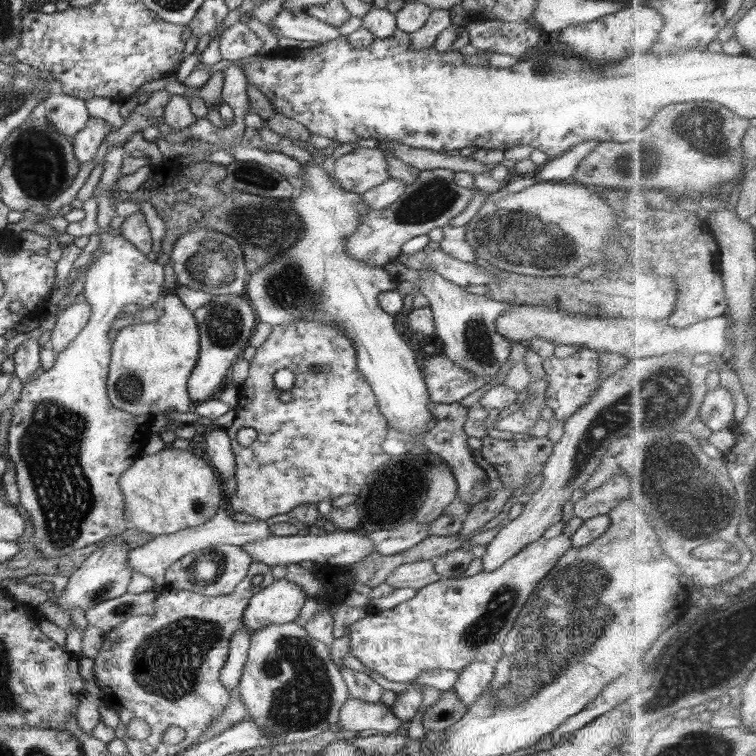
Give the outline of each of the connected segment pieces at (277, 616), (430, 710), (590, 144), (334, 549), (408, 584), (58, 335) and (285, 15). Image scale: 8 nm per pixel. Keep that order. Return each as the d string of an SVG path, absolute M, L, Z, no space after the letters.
M275 579L250 598L242 623L248 627L250 634L271 624L291 623L299 618L307 599L301 586L286 579Z
M453 689L442 691L440 699L426 708L422 724L428 731L443 731L460 720L466 712L466 705Z
M586 140L573 146L573 149L558 156L558 158L546 160L546 162L535 170L538 181L566 182L576 172L580 160L592 152L592 148L598 146L598 141Z
M329 527L329 531L324 536L294 535L294 536L268 536L266 540L261 542L245 545L243 550L248 552L254 561L260 561L268 566L284 566L288 564L296 564L310 560L313 563L321 563L334 566L349 566L366 558L375 552L375 545L368 537L362 536L359 531L350 529L334 529Z
M426 560L400 565L388 574L385 582L394 588L413 588L418 591L440 578L435 571L434 561Z
M76 302L58 314L58 322L45 339L53 347L54 354L65 350L76 336L86 327L91 316L91 305L84 302Z
M284 9L267 25L275 36L284 36L292 40L306 40L306 42L327 43L340 37L338 27L330 26L303 9Z

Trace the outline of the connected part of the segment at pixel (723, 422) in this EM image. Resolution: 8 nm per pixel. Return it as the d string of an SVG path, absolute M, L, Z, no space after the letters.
M719 385L708 392L706 399L701 411L702 421L716 432L733 428L736 421L736 398L732 390Z

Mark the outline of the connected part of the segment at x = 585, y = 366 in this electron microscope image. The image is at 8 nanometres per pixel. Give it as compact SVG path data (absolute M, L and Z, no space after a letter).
M581 347L575 354L566 358L558 358L554 354L543 360L543 368L547 375L548 388L546 388L547 407L554 411L554 417L558 421L567 421L572 413L591 401L597 388L602 388L605 384L599 378L600 354L595 351Z

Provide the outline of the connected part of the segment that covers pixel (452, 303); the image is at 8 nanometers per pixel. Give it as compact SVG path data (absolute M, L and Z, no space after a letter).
M433 268L420 271L420 282L417 286L418 292L422 293L430 303L429 308L434 318L434 337L440 338L444 343L443 353L448 359L470 371L474 377L498 374L508 361L514 343L503 338L495 330L495 320L513 307L528 304L499 302L491 300L486 295L470 294L464 287L452 284L443 278Z

